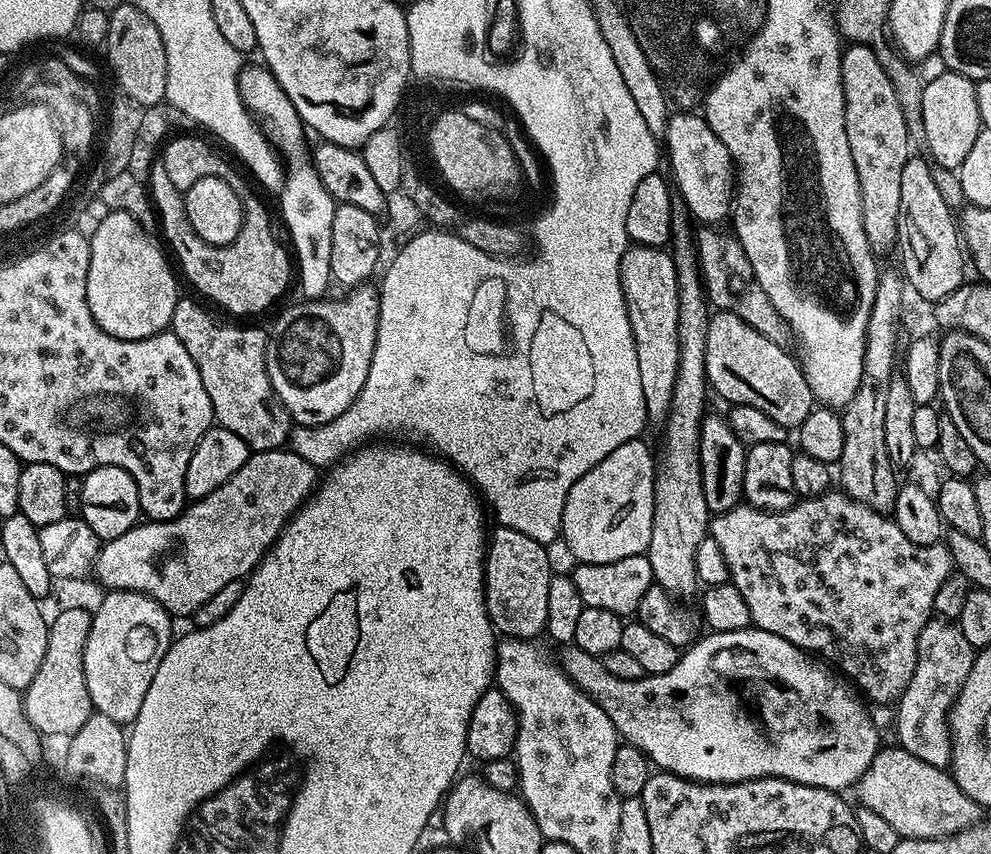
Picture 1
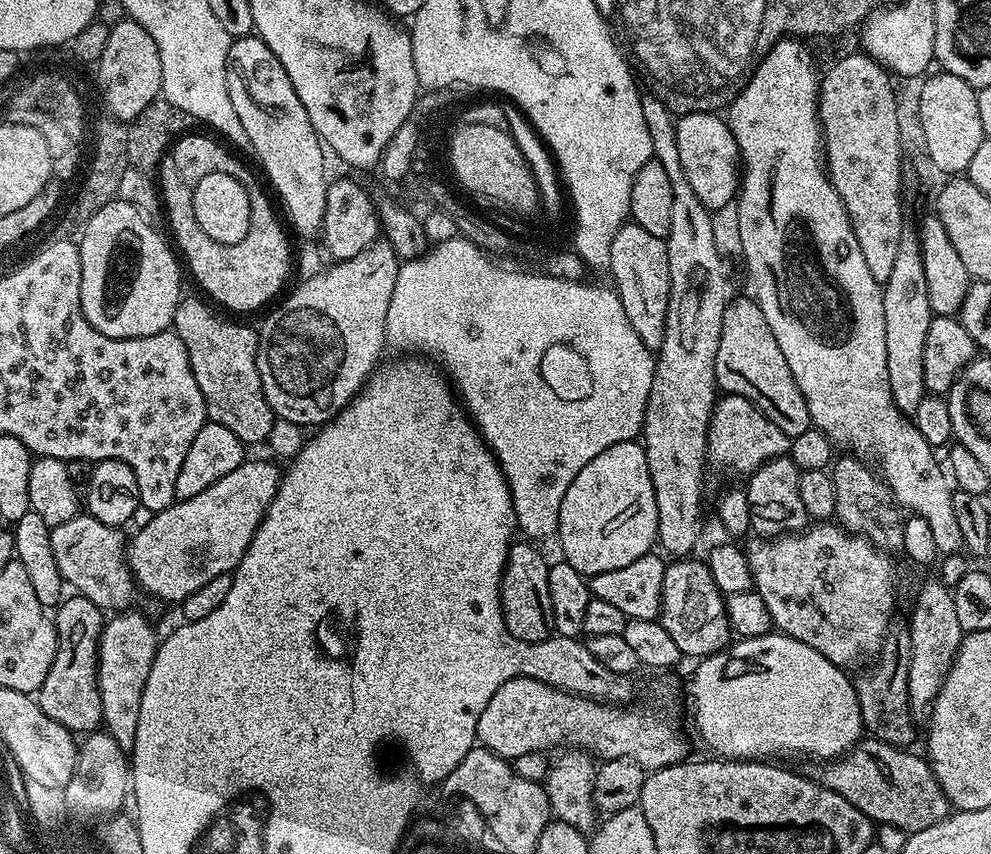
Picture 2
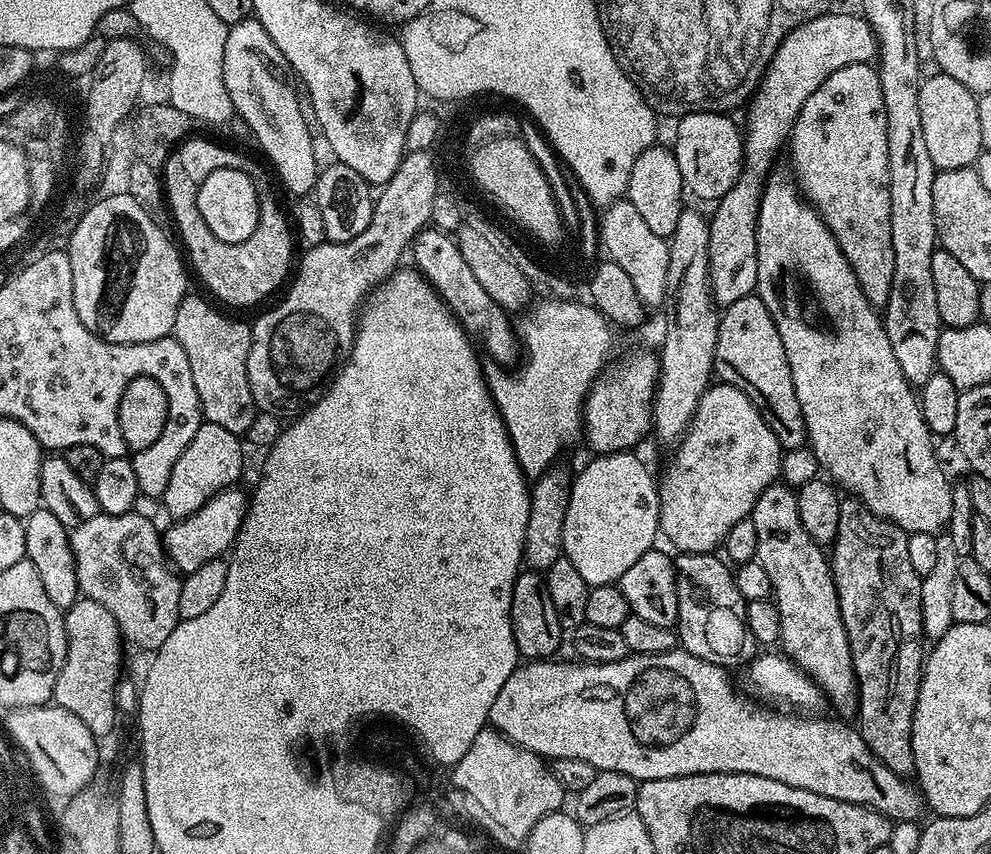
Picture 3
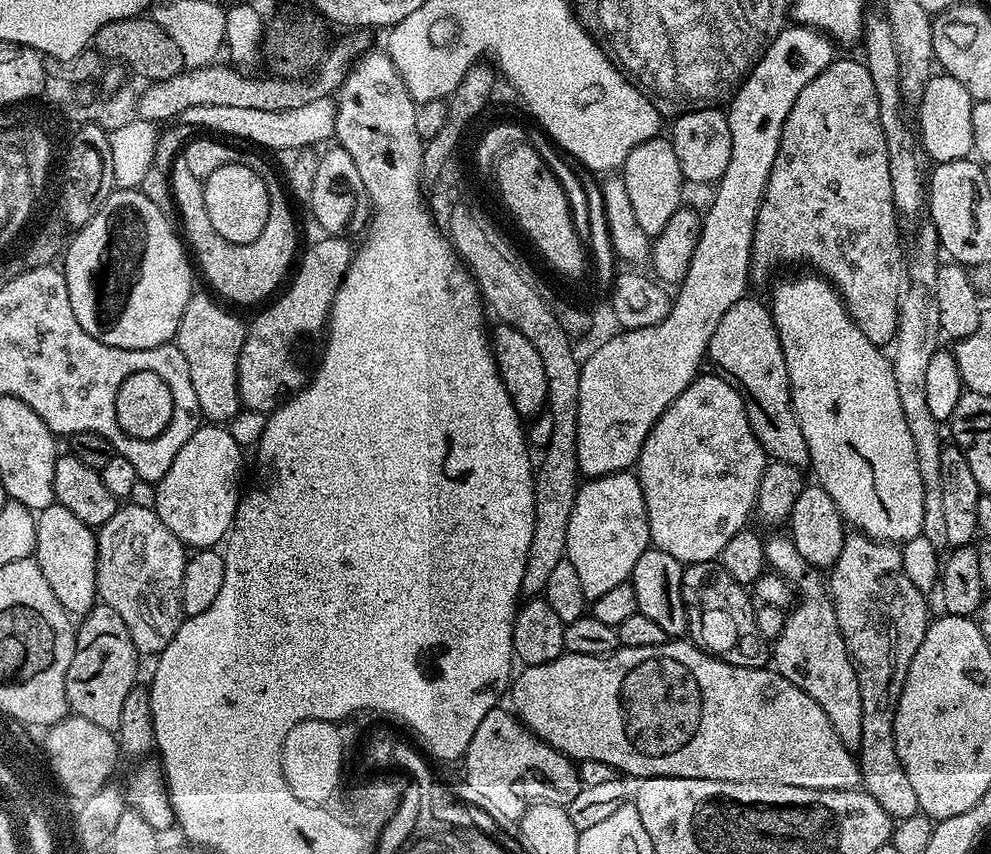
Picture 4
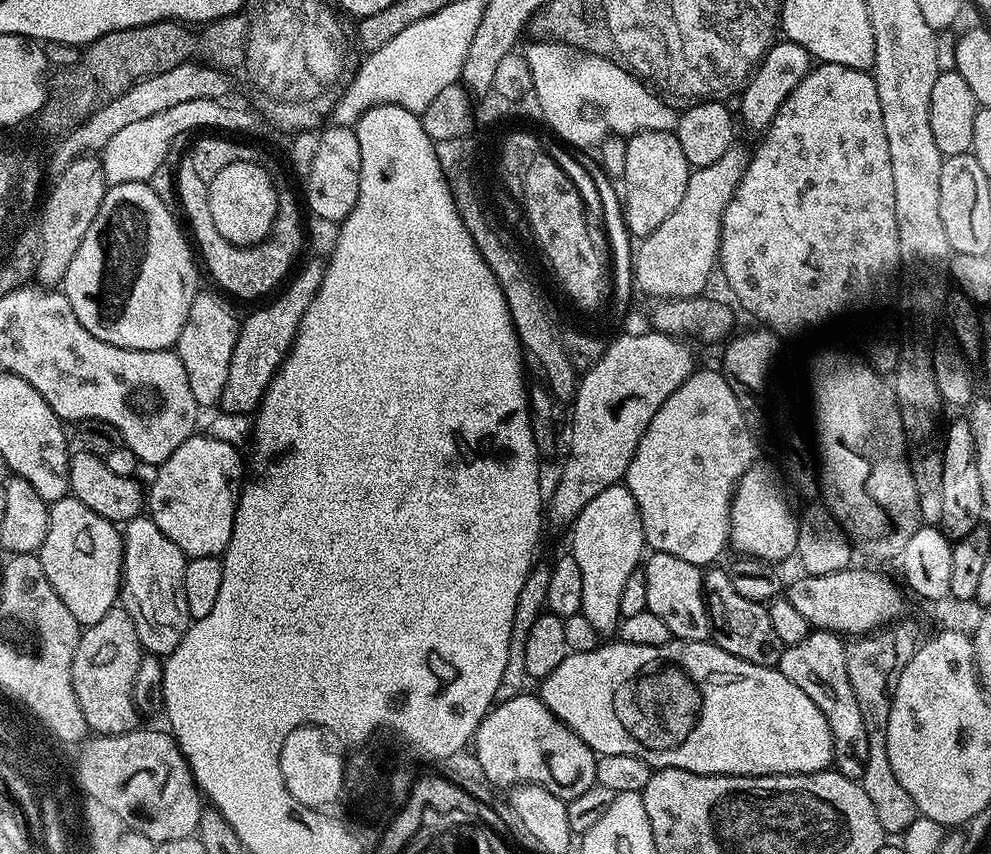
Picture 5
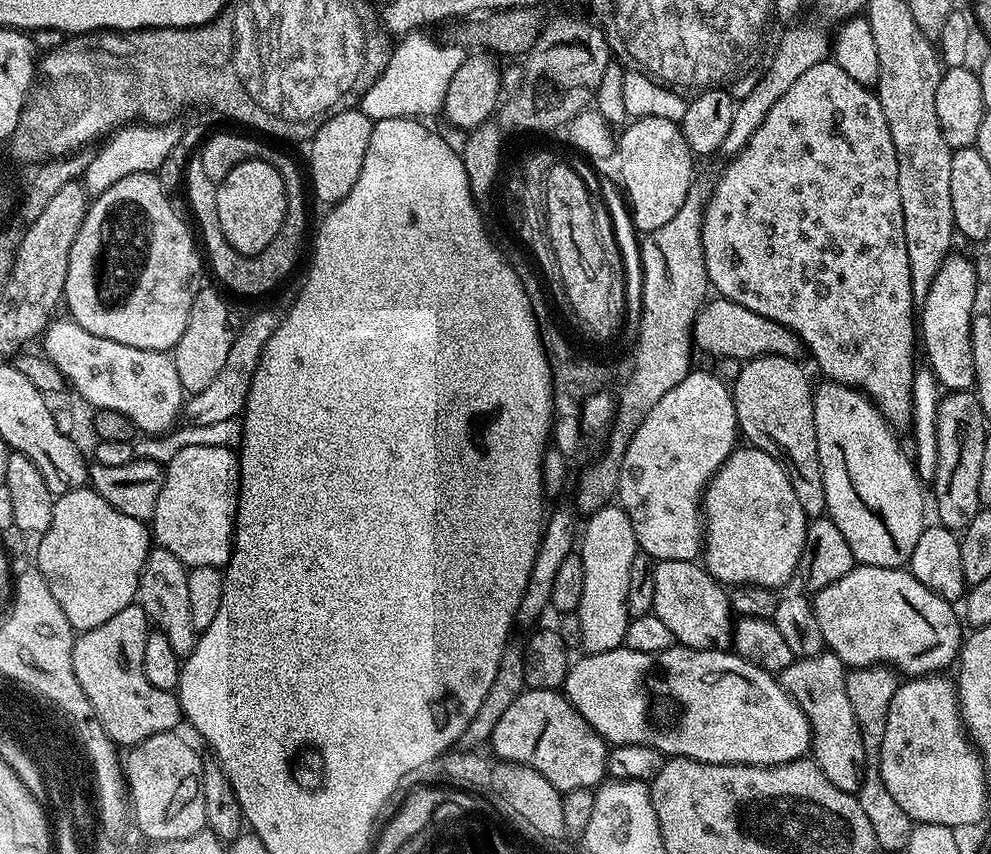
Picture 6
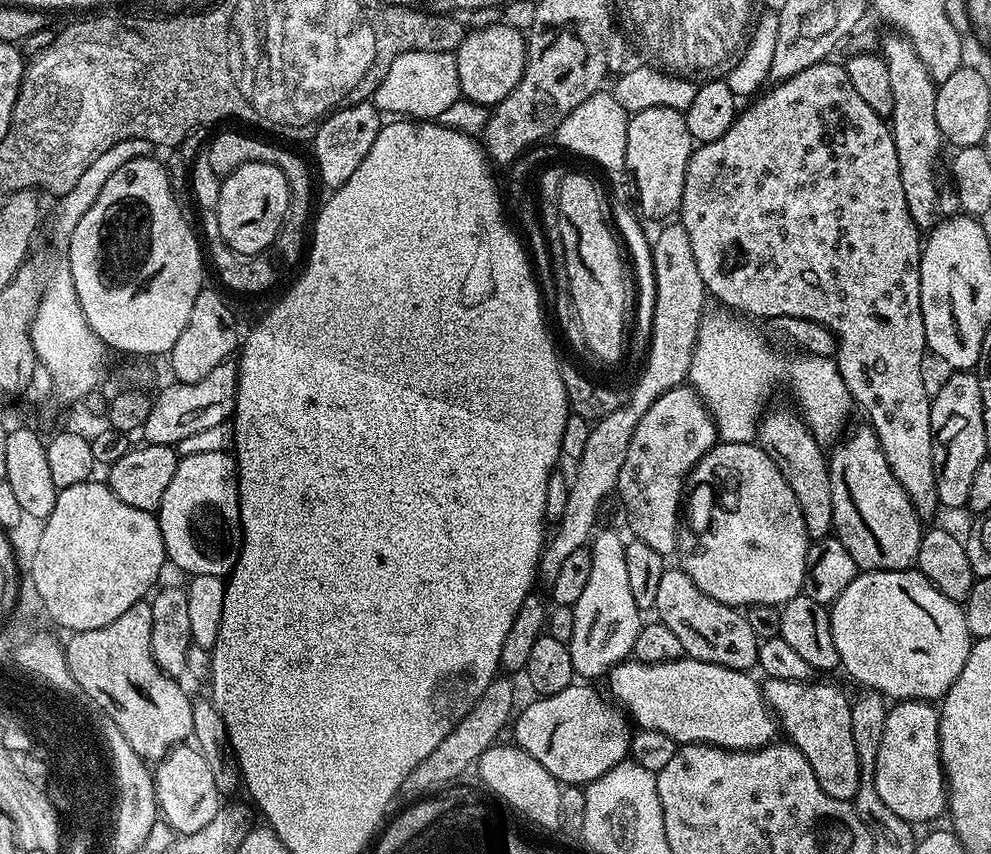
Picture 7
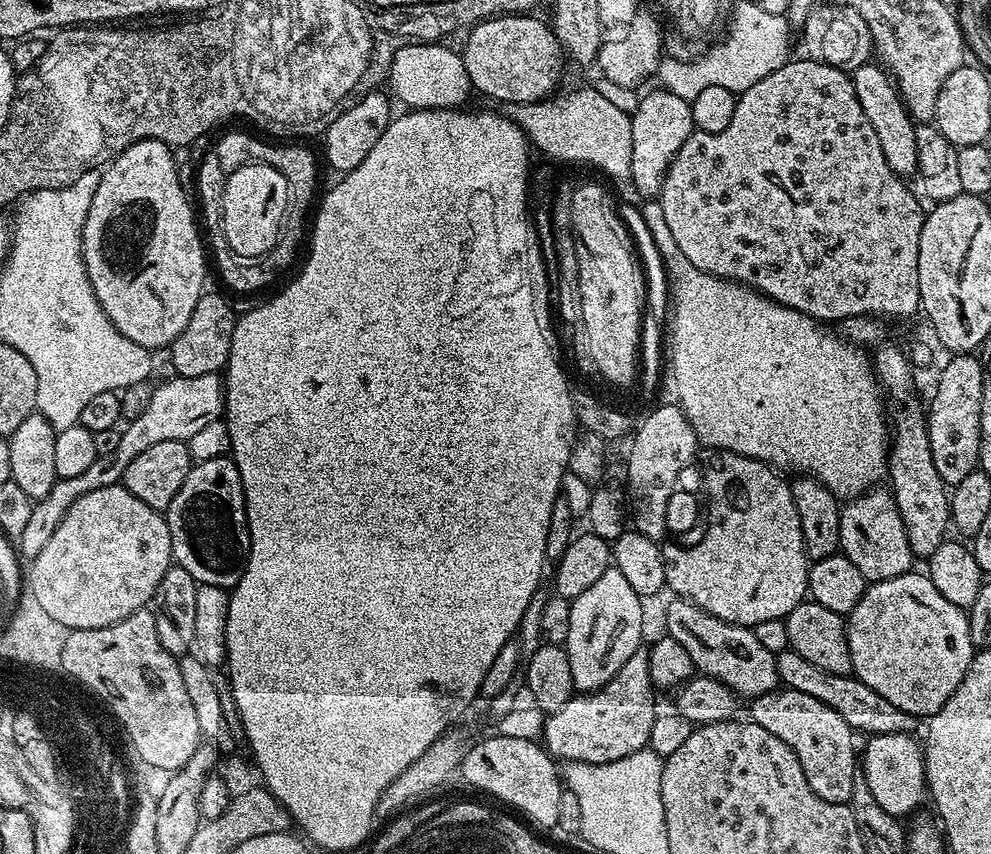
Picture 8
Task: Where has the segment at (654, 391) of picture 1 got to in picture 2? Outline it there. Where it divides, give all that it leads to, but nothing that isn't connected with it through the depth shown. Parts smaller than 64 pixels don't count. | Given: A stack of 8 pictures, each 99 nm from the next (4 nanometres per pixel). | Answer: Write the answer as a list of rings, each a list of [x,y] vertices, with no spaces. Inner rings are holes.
[[[626,222],[619,228],[611,242],[606,264],[610,266],[615,282],[613,285],[631,328],[646,348],[657,349],[663,340],[665,314],[669,302],[667,241],[661,236],[647,234],[646,230],[637,224]]]

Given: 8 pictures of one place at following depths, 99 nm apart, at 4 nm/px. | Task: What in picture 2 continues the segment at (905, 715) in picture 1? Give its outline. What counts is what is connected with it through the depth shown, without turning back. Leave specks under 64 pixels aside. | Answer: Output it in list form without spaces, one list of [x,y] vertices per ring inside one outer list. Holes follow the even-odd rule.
[[[939,578],[928,580],[920,588],[916,596],[916,605],[912,608],[912,621],[906,625],[906,631],[910,638],[910,678],[908,679],[908,701],[912,707],[913,717],[917,721],[924,722],[929,719],[932,711],[932,703],[938,698],[942,686],[946,682],[946,674],[954,662],[954,658],[960,649],[966,633],[962,626],[958,626],[958,610],[954,607],[953,589],[944,584]]]

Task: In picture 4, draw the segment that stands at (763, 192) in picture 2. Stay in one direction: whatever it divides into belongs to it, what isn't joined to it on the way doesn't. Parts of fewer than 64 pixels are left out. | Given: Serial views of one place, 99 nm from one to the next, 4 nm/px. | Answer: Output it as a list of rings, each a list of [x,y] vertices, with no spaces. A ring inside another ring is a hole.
[[[819,274],[811,275],[796,276],[793,280],[782,281],[772,292],[770,307],[778,330],[778,338],[782,342],[782,354],[786,358],[786,370],[792,391],[792,409],[796,412],[798,426],[802,426],[802,438],[806,438],[810,468],[811,471],[816,471],[815,483],[824,488],[826,494],[830,494],[830,498],[834,498],[834,506],[838,506],[840,515],[855,531],[862,532],[875,540],[884,540],[887,544],[903,546],[907,540],[913,540],[915,536],[922,533],[924,487],[922,477],[918,474],[914,438],[910,438],[910,426],[906,426],[906,414],[902,414],[902,401],[898,398],[898,382],[894,380],[894,370],[889,353],[881,345],[870,342],[870,338],[866,338],[866,334],[862,334],[862,330],[858,330],[858,326],[853,322],[852,315],[848,312],[836,287]]]

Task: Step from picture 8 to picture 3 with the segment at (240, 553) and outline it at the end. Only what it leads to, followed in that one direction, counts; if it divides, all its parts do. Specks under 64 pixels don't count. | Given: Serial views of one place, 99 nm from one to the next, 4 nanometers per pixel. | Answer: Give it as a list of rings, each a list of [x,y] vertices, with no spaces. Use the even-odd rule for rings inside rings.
[[[207,422],[201,423],[198,434],[190,438],[190,446],[182,450],[182,458],[174,462],[174,471],[170,474],[170,482],[166,482],[166,490],[162,503],[172,518],[183,518],[194,514],[210,498],[224,488],[233,487],[244,468],[244,448],[241,437],[230,434],[222,426],[214,426]],[[240,443],[242,445],[240,445]]]

